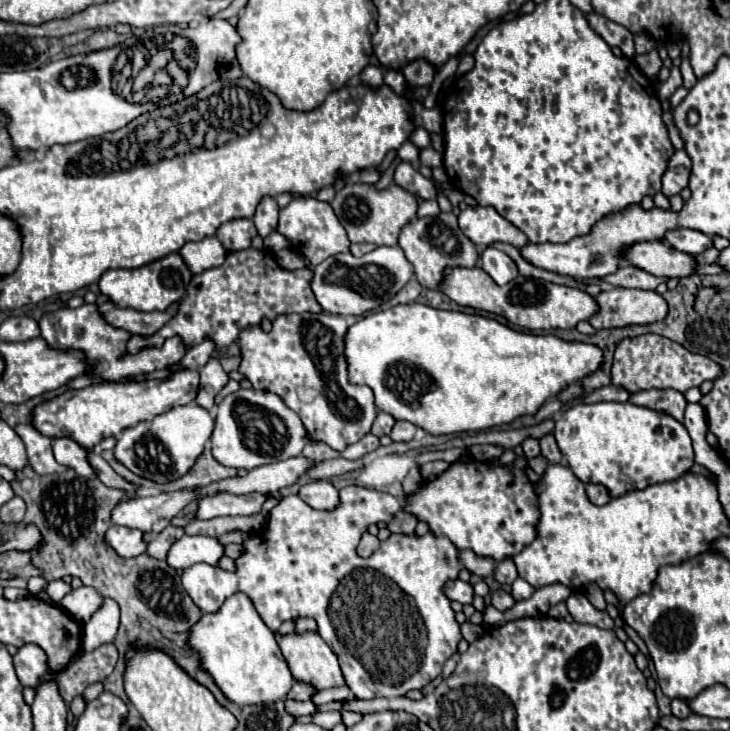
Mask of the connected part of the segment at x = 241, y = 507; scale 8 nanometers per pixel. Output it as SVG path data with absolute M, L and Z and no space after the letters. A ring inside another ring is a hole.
M214 495L198 501L196 519L214 519L222 515L254 515L262 509L264 495Z

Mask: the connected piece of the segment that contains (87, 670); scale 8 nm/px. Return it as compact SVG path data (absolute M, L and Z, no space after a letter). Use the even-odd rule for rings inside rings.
M106 643L96 651L84 653L80 661L68 665L62 673L56 675L60 695L64 697L64 701L70 703L76 695L82 695L82 691L88 685L108 677L114 671L116 661L118 661L116 647L112 643Z

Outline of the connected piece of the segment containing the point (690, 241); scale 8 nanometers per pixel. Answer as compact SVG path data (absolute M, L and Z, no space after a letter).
M678 229L678 231L670 231L666 233L664 241L668 241L674 249L690 253L690 255L698 255L702 251L706 251L708 247L712 247L712 237L694 231L694 229Z

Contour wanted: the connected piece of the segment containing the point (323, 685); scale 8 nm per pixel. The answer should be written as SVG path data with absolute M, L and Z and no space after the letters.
M290 633L278 637L278 645L296 681L310 683L316 691L346 685L334 651L318 633Z

